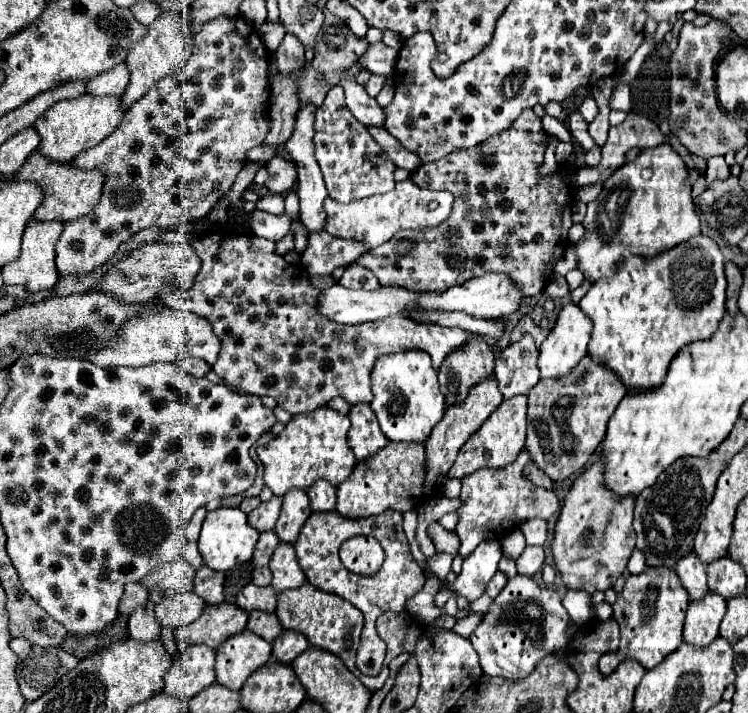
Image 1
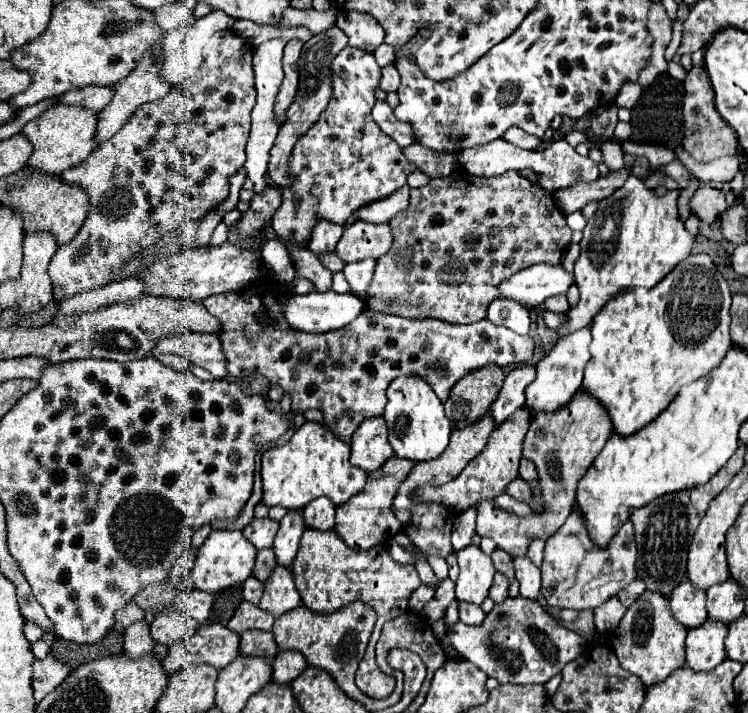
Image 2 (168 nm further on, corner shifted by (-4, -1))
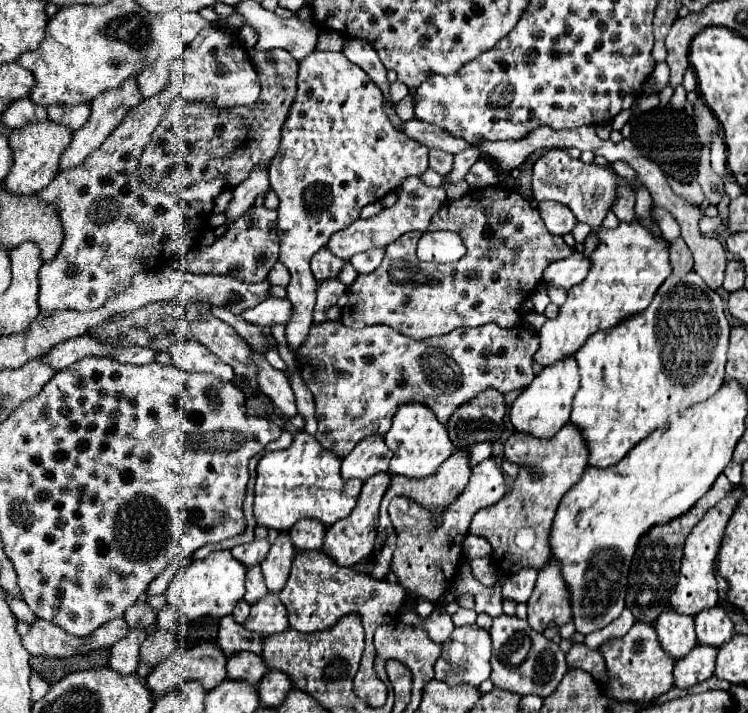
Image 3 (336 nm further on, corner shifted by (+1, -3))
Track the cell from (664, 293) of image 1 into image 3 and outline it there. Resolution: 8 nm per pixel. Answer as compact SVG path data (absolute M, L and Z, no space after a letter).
M689 271L687 275L669 275L655 293L651 305L639 315L631 315L611 327L611 331L597 331L575 353L581 387L573 399L571 423L575 423L589 445L589 465L609 467L623 459L641 439L661 427L669 415L679 413L699 401L711 397L725 377L725 355L729 345L729 321L725 317L725 303L717 291Z

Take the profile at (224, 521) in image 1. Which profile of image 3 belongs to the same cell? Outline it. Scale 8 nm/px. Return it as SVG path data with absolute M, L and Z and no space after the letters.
M229 549L213 551L209 557L189 563L185 567L185 571L179 571L173 577L173 581L169 583L169 587L165 591L167 603L177 607L177 611L183 613L187 619L197 619L203 615L225 617L233 611L235 603L243 599L245 573L247 573L247 569L241 567L241 563L231 555Z

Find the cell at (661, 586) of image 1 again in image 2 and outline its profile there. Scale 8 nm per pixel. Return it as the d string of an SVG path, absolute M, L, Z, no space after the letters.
M644 591L642 597L626 611L624 619L614 631L614 637L616 639L612 639L612 649L622 669L628 669L636 677L640 677L644 687L662 683L672 671L684 665L686 629L680 629L680 625L676 625L676 619L668 609L668 599L660 597L660 593Z

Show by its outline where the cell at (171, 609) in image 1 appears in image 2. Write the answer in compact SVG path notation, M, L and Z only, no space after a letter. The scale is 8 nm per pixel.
M160 611L150 623L150 635L156 643L170 647L174 643L180 643L182 639L192 637L198 631L198 627L198 621L192 621L176 611Z

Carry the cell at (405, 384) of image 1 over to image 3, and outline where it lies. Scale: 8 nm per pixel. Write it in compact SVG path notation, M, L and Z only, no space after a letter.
M403 403L403 407L397 407L391 429L385 435L385 443L393 451L389 471L393 475L405 475L415 479L433 475L439 465L455 451L455 445L451 443L445 425L439 423L435 419L435 413L429 407L423 407L423 403Z

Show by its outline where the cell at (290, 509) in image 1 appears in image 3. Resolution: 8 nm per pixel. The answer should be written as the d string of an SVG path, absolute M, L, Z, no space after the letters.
M287 531L277 533L277 539L275 539L271 551L267 553L265 561L261 563L261 571L265 575L269 591L277 593L283 589L283 583L289 577L289 567L291 567L293 557L295 557L295 547L291 547L289 533Z

